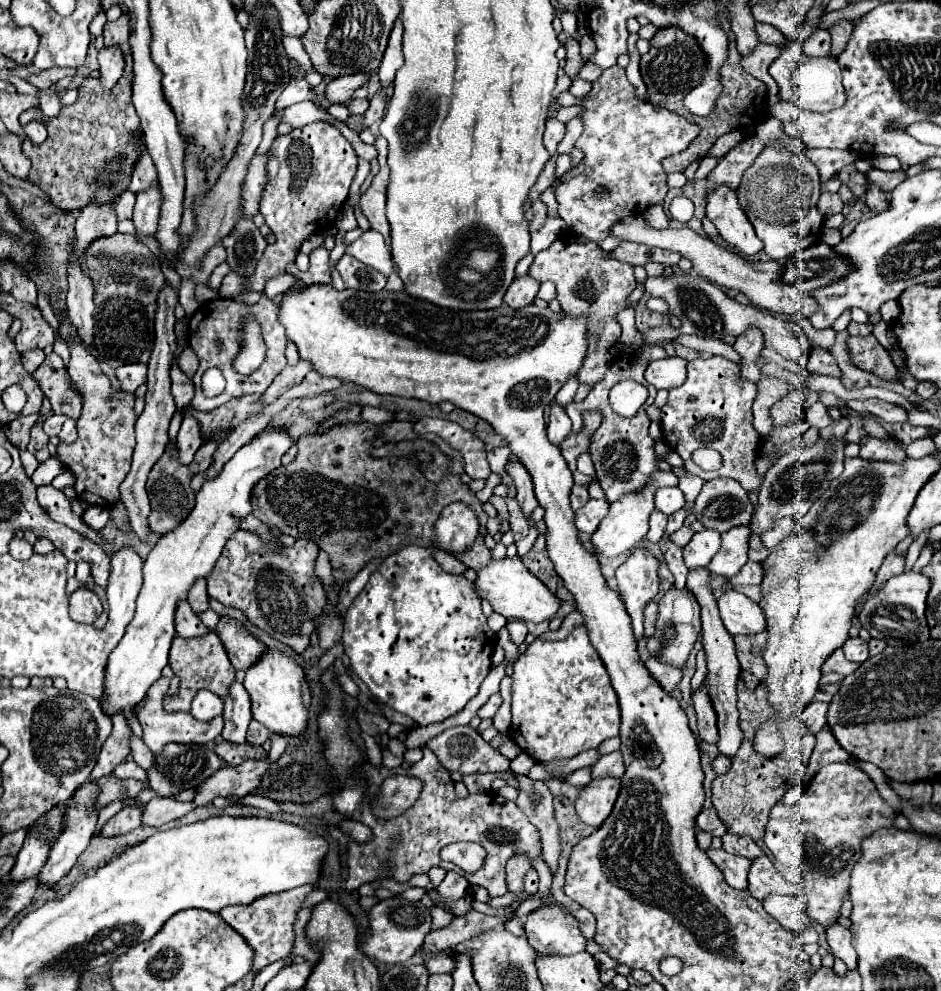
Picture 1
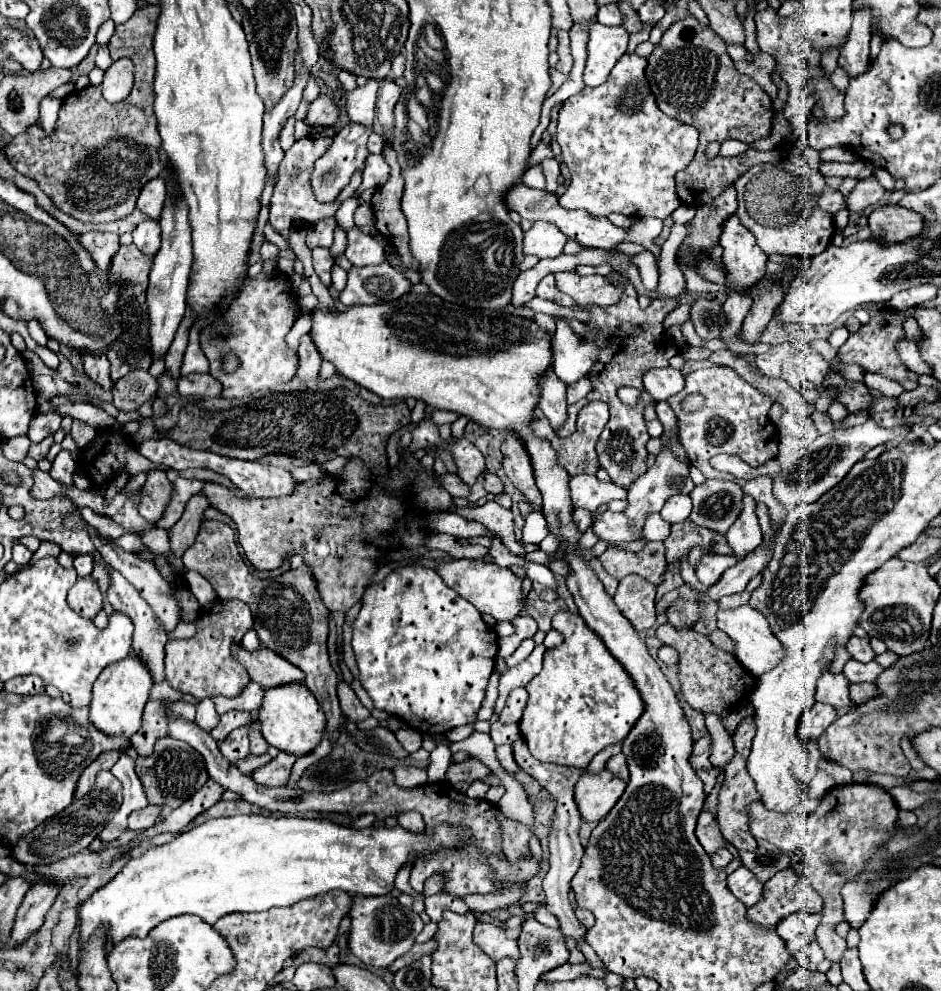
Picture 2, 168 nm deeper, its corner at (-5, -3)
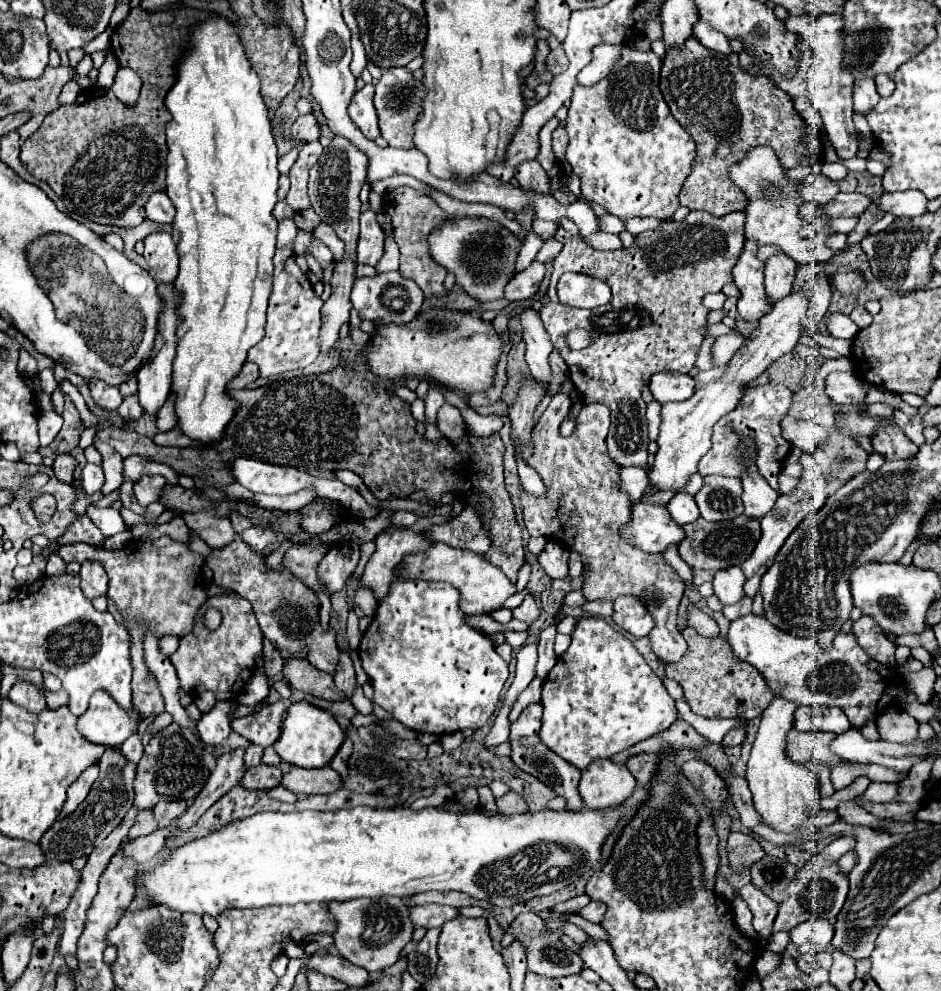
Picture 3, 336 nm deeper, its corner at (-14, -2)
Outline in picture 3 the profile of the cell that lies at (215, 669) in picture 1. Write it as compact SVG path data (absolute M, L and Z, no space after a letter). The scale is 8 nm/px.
M236 593L210 597L202 607L204 611L208 607L216 607L222 613L222 625L216 631L208 631L202 625L202 615L196 613L192 633L180 637L178 651L170 655L170 661L180 679L180 687L186 693L194 695L212 691L216 693L218 701L236 699L254 673L254 657L262 651L262 633L258 629L258 621L254 621L250 603Z

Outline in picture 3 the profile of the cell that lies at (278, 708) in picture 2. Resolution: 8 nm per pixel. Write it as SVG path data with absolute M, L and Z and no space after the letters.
M302 701L302 703L294 703L288 707L286 721L282 727L282 737L276 741L274 749L280 755L280 759L290 765L304 767L304 769L320 769L324 765L330 765L332 757L336 755L344 739L346 739L346 733L336 723L332 713Z

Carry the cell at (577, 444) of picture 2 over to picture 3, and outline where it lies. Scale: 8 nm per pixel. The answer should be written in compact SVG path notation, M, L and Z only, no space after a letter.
M564 391L558 393L556 397L552 397L548 409L542 413L542 417L538 419L538 423L532 429L534 453L528 459L528 465L532 469L536 469L536 473L542 477L546 493L544 493L544 497L536 497L526 491L520 493L524 525L530 533L530 537L538 537L538 535L548 537L548 539L560 543L562 547L566 547L568 551L576 551L580 555L584 567L588 569L588 575L586 575L586 581L582 587L586 601L614 601L620 595L634 595L636 599L640 599L654 619L654 627L650 631L652 651L662 661L674 663L686 653L686 641L680 635L678 625L676 625L676 611L678 611L680 599L684 595L684 583L676 575L676 571L662 559L662 555L642 553L642 549L630 545L626 539L620 537L620 529L630 521L632 501L618 485L622 467L608 455L608 449L606 449L606 433L610 427L610 409L606 409L606 405L602 405L602 403L584 405L578 415L574 433L568 437L562 437L560 435L562 415L558 417L556 409L570 409L570 407L572 407L570 395L566 395Z

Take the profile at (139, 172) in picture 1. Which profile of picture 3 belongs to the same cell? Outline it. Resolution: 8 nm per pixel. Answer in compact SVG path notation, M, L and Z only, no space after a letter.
M164 191L152 193L152 197L146 203L146 219L154 223L172 223L174 221L174 203Z

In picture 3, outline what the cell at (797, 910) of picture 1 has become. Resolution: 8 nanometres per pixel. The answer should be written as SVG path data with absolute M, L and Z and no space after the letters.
M820 917L814 921L804 921L802 925L796 925L790 931L790 939L802 955L826 951L832 935L834 935L834 927L826 919L820 919Z

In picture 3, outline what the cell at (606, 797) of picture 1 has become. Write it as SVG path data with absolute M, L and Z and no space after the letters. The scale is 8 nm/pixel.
M594 759L582 771L578 791L580 791L580 797L584 801L584 807L588 807L588 809L606 809L610 805L618 805L618 803L626 801L634 793L634 787L636 787L636 781L634 781L632 773L628 771L628 767L624 763L614 763L612 759Z

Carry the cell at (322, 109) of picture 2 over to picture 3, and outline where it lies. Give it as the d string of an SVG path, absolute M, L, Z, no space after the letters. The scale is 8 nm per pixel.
M312 113L298 117L298 119L292 123L292 127L290 127L290 137L292 137L296 143L314 141L314 139L318 139L318 135L320 135L320 127L318 127L316 117L314 117Z

